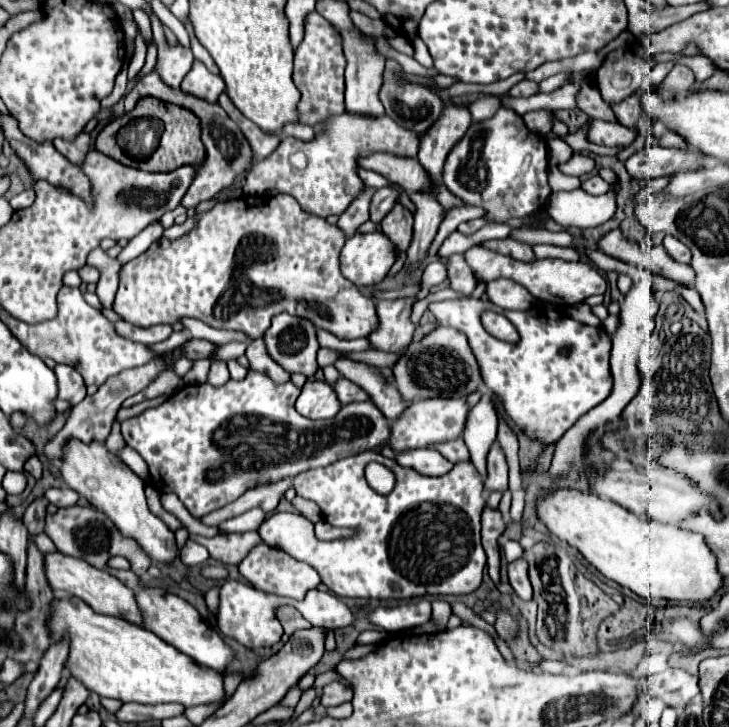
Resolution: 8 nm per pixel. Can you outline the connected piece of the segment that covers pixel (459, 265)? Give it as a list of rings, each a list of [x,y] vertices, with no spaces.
[[[451,255],[447,269],[449,269],[451,289],[469,295],[469,293],[477,287],[477,277],[475,277],[473,271],[469,269],[469,265],[465,263],[463,255]]]

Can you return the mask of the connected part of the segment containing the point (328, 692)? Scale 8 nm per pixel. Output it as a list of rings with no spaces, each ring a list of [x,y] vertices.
[[[331,681],[329,685],[323,687],[323,693],[321,693],[321,705],[323,705],[323,707],[341,705],[341,703],[351,701],[351,699],[353,699],[351,687],[343,685],[341,681]]]

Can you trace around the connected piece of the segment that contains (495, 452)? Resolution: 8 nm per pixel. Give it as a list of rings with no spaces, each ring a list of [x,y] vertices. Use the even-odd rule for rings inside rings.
[[[493,443],[489,455],[487,455],[487,477],[485,477],[485,489],[487,491],[501,491],[507,489],[507,461],[499,447],[499,443]]]

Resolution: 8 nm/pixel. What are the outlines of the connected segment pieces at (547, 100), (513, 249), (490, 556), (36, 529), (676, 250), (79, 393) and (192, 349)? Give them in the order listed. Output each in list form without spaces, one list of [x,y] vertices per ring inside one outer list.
[[[565,85],[565,87],[561,87],[553,93],[547,93],[547,95],[537,93],[537,95],[525,97],[525,99],[507,99],[507,97],[503,97],[503,105],[511,107],[519,115],[525,115],[527,111],[535,111],[535,109],[551,109],[551,111],[575,109],[577,107],[575,95],[577,95],[579,89],[581,89],[581,85]]]
[[[491,239],[491,241],[485,241],[485,243],[479,243],[481,247],[487,247],[491,251],[497,251],[501,255],[509,255],[513,259],[535,259],[533,257],[533,251],[531,251],[531,245],[527,243],[519,243],[519,241],[513,241],[513,239]]]
[[[485,509],[481,515],[481,537],[487,553],[487,569],[493,583],[499,583],[499,535],[505,531],[503,517],[497,509]]]
[[[45,495],[35,497],[29,507],[23,513],[23,525],[27,527],[29,533],[43,533],[43,519],[45,519],[45,509],[47,509],[49,501],[45,499]]]
[[[667,235],[665,241],[663,241],[663,247],[665,247],[665,251],[667,251],[675,261],[679,261],[679,263],[691,263],[691,251],[689,251],[689,247],[685,247],[679,239],[673,239],[671,235]]]
[[[57,365],[55,375],[57,375],[57,383],[59,383],[59,399],[63,399],[71,405],[77,405],[79,401],[85,399],[85,383],[73,367]]]
[[[193,339],[193,341],[185,343],[183,349],[185,349],[187,359],[209,359],[213,355],[213,351],[217,349],[217,345],[211,341],[205,341],[205,339]]]

